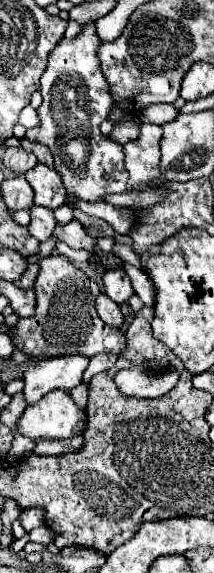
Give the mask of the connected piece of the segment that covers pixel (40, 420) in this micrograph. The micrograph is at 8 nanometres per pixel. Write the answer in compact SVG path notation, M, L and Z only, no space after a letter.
M56 389L22 413L18 431L30 439L66 439L82 433L86 425L86 409L78 407L70 393Z

